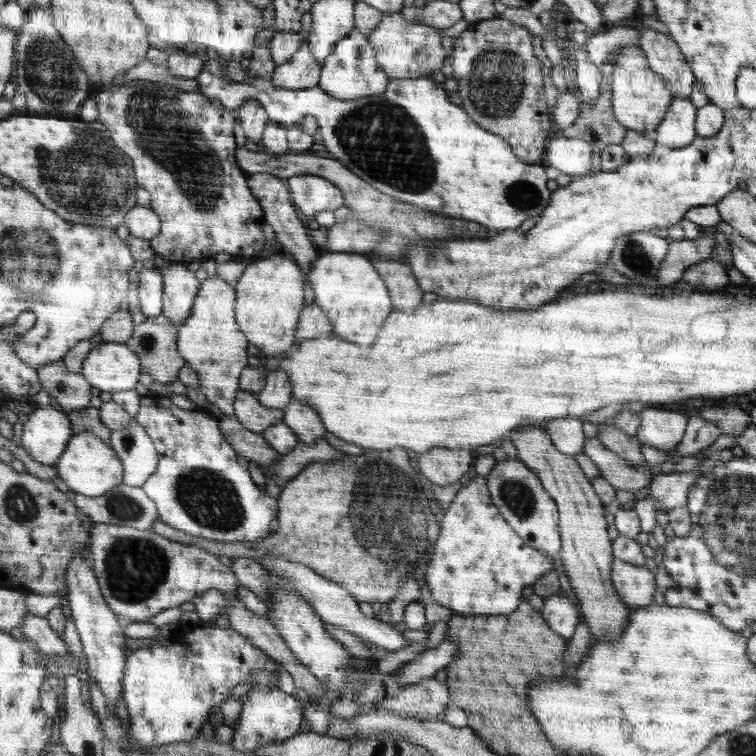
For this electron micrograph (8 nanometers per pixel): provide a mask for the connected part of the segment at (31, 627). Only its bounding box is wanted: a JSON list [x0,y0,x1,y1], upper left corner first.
[19,614,70,658]

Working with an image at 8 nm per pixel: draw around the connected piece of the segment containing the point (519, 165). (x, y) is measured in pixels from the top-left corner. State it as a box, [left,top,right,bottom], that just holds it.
[195,69,548,236]

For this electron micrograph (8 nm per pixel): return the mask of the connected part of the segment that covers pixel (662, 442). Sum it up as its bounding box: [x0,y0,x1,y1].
[636,407,688,452]

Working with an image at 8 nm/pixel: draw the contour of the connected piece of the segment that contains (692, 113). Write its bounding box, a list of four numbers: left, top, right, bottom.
[653,96,698,149]

